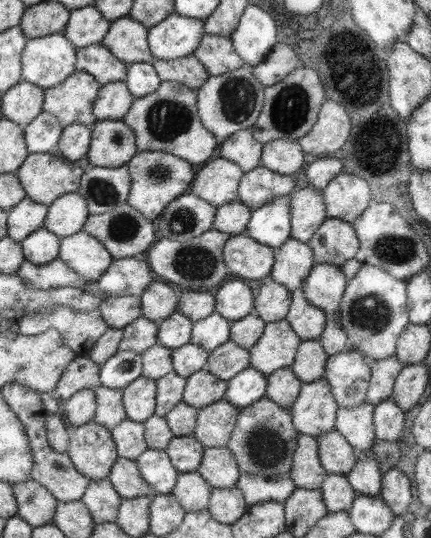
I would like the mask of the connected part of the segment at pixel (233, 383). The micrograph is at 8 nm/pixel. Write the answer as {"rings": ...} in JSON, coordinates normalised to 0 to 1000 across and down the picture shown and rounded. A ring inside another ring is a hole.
{"rings":[[[575,678],[529,706],[515,740],[557,760],[596,747],[615,738],[615,732],[619,732],[617,701],[592,682]]]}

